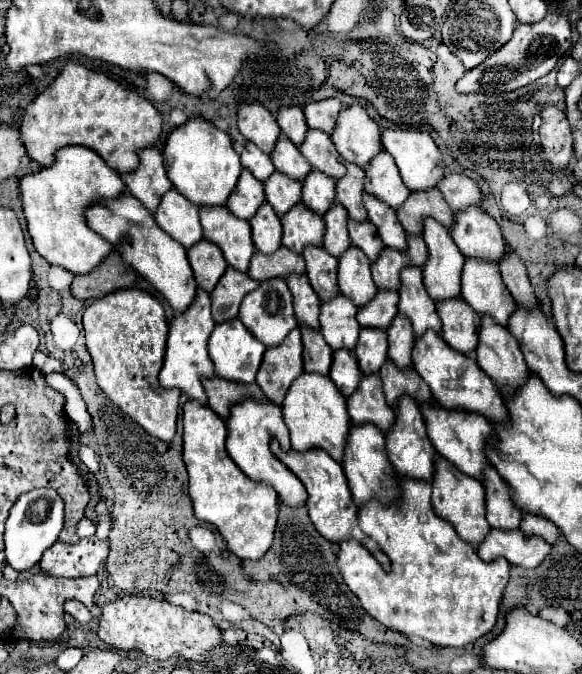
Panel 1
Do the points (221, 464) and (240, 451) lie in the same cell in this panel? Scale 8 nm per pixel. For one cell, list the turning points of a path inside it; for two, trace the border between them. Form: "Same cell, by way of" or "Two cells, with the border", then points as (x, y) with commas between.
Two cells, with the border (225, 421), (227, 426), (225, 445), (230, 458), (252, 480), (270, 484), (278, 493), (279, 501)

